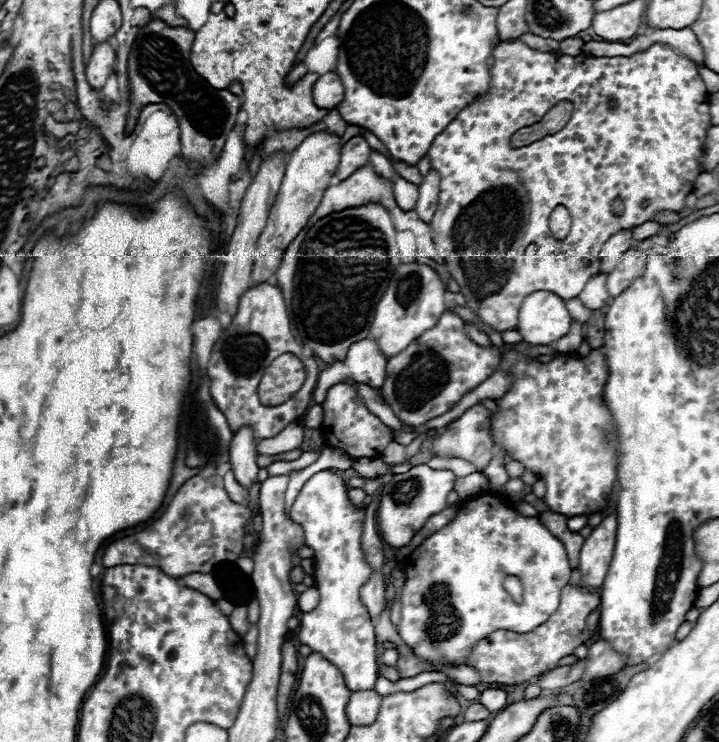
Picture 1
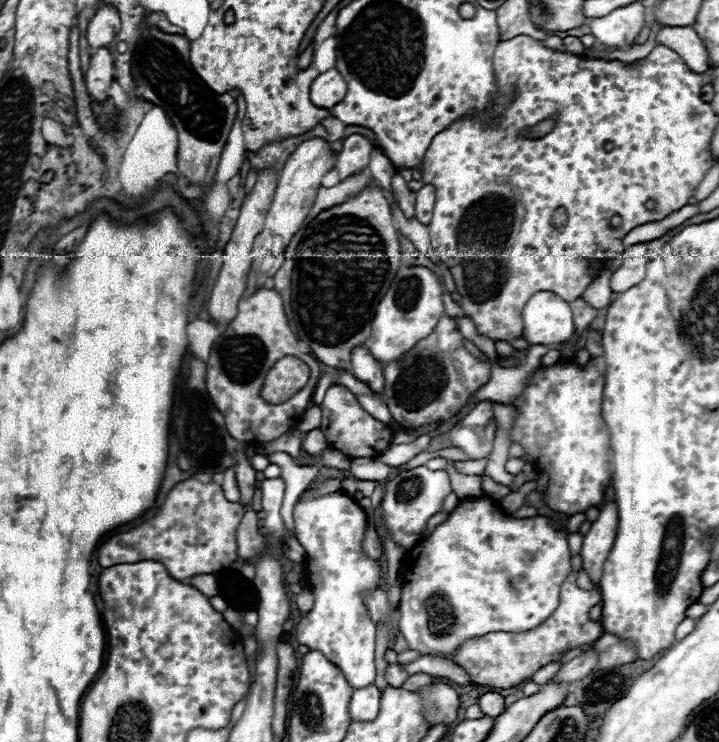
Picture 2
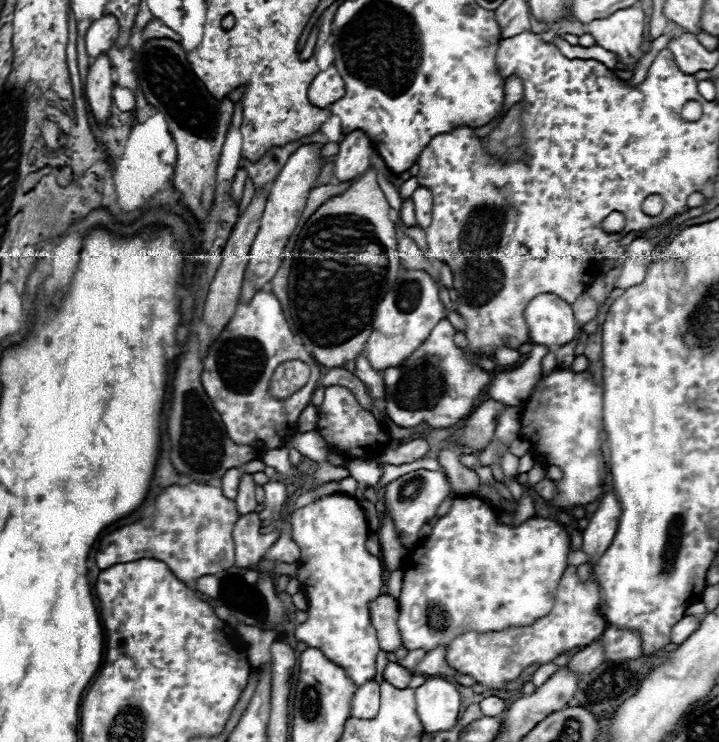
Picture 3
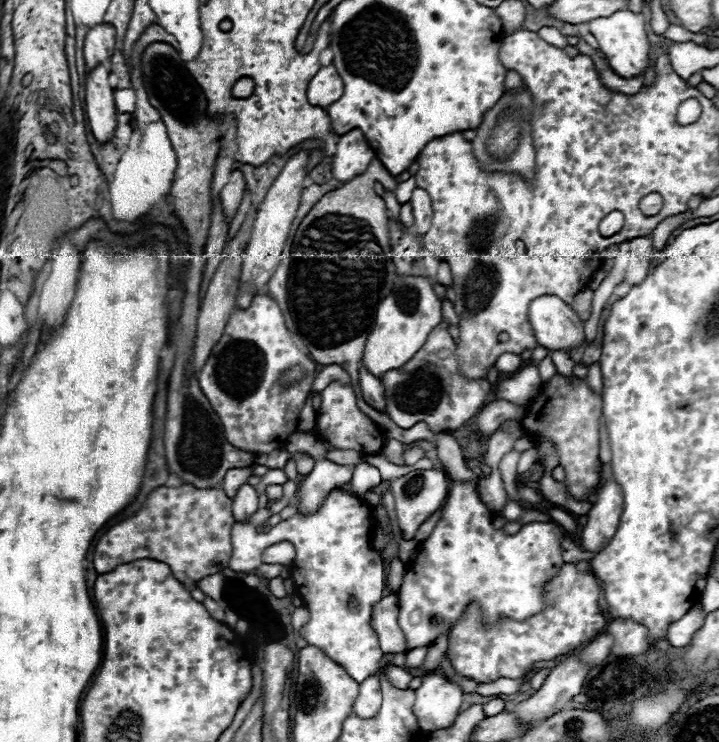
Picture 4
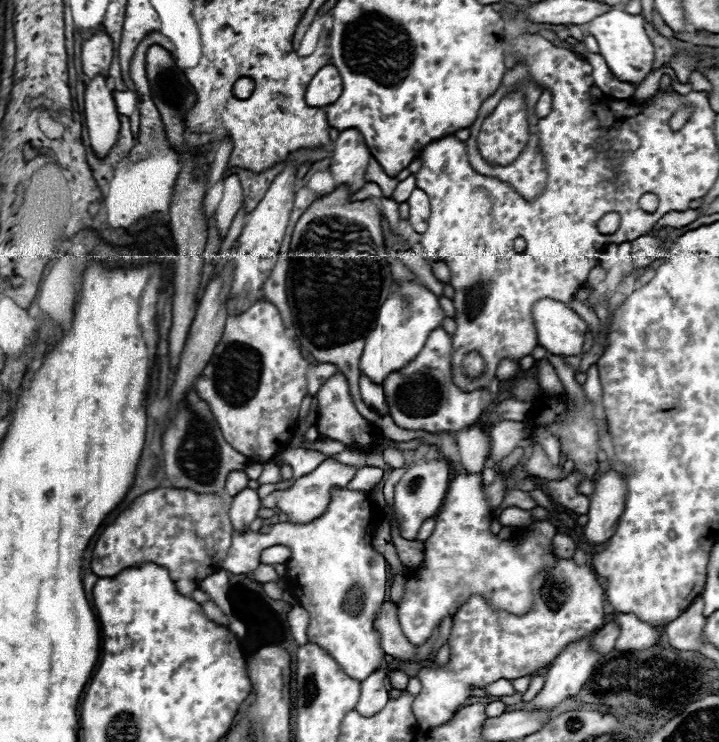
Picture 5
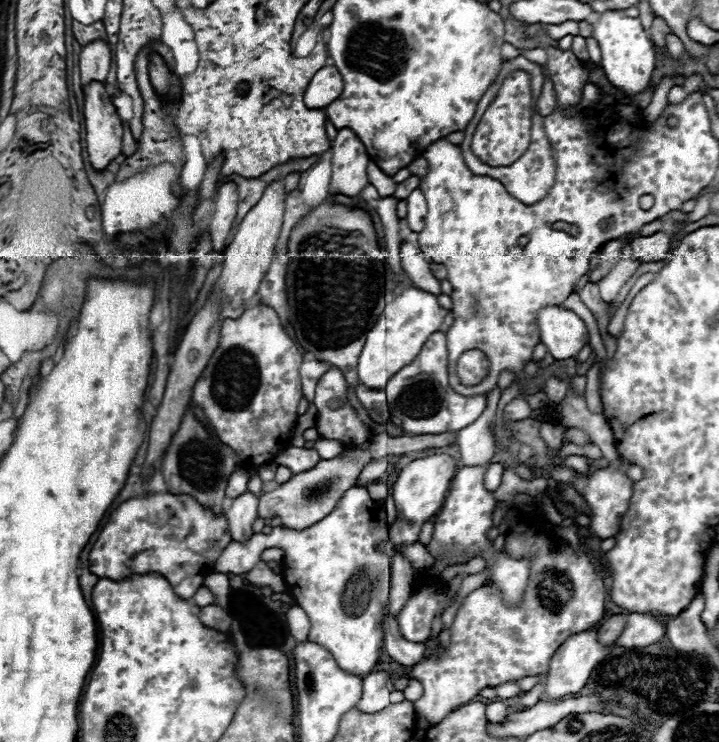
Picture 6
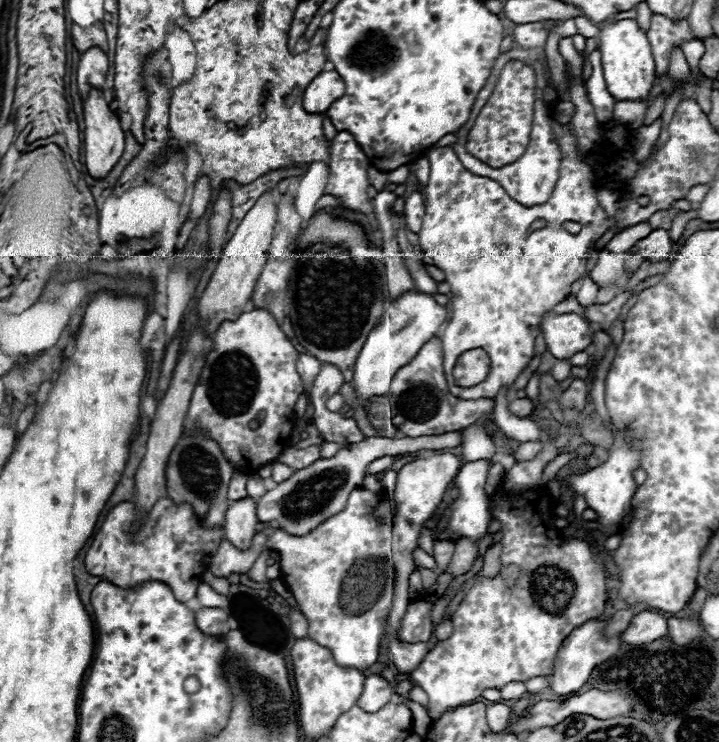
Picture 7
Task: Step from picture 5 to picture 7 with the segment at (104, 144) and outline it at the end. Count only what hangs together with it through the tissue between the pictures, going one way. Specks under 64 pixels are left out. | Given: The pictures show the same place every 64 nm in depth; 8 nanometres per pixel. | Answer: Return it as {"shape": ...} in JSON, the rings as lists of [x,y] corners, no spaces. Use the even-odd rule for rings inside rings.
{"shape":[[[90,88],[88,98],[84,100],[84,152],[86,168],[94,178],[104,178],[124,152],[124,130],[120,126],[120,120],[104,100],[104,92],[98,88]]]}

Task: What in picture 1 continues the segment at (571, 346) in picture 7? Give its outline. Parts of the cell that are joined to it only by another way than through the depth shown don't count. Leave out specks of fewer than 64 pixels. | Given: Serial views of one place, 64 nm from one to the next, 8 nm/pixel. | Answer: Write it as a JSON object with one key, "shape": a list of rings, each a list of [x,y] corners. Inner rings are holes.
{"shape":[[[532,292],[520,306],[518,332],[530,344],[550,344],[570,330],[570,314],[560,296],[552,292]]]}

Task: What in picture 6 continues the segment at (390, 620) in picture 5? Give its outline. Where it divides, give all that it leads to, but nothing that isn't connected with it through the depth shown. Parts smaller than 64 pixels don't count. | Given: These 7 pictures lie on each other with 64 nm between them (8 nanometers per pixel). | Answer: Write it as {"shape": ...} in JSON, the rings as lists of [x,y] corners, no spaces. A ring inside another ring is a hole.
{"shape":[[[390,612],[382,620],[382,632],[384,632],[384,650],[392,656],[394,662],[402,666],[414,666],[424,658],[426,644],[414,644],[404,640],[396,618]]]}

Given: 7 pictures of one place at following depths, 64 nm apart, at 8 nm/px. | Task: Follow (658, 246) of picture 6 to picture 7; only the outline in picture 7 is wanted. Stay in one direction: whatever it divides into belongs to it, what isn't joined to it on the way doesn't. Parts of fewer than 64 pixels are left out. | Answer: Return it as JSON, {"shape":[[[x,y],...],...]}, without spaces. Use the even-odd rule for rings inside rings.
{"shape":[[[658,228],[658,230],[652,230],[652,234],[648,234],[644,240],[638,240],[634,248],[636,248],[636,254],[646,260],[662,260],[670,254],[672,240],[666,230]]]}

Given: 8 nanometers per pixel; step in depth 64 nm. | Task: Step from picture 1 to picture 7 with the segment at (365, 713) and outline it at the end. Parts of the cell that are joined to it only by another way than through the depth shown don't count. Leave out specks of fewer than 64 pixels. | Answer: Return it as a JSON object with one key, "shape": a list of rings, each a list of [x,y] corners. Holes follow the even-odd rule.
{"shape":[[[372,674],[372,676],[366,676],[364,680],[364,692],[358,700],[358,706],[364,712],[378,712],[390,702],[390,696],[392,696],[390,682],[378,674]]]}

